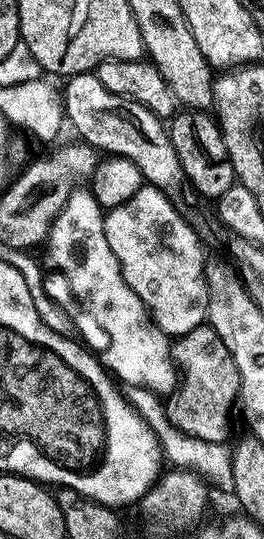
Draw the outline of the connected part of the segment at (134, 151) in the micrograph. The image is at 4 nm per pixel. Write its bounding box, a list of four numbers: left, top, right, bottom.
[62,72,185,190]

